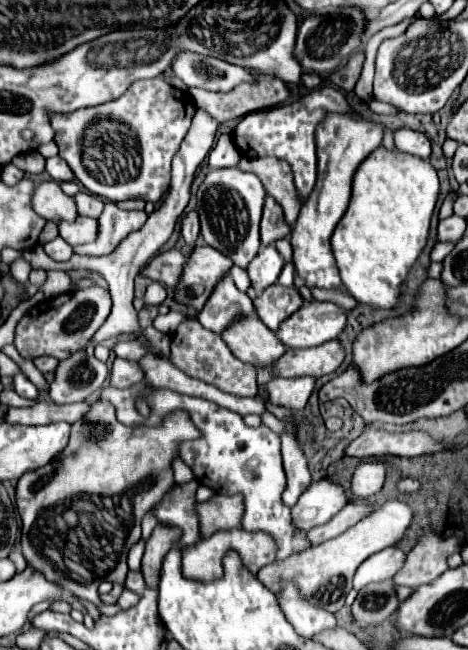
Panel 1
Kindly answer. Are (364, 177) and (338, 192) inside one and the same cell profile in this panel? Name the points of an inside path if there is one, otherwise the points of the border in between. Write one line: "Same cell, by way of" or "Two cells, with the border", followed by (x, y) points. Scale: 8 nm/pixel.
Two cells, with the border (332, 247), (330, 241), (332, 233), (338, 221), (346, 212), (350, 202), (354, 173), (358, 170), (358, 165), (374, 149), (381, 146)

